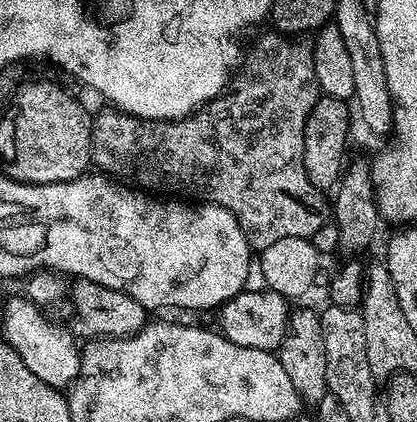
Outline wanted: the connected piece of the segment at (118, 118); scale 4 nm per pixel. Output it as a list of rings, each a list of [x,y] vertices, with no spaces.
[[[278,32],[263,34],[255,42],[251,55],[246,55],[241,69],[232,77],[229,89],[220,94],[218,98],[199,107],[194,114],[187,118],[179,118],[176,122],[145,122],[141,118],[135,118],[131,114],[121,114],[114,108],[107,108],[104,114],[95,114],[91,124],[91,161],[102,173],[143,192],[158,192],[163,196],[174,196],[179,200],[198,200],[203,204],[220,206],[229,212],[241,224],[241,232],[245,232],[247,243],[252,251],[262,252],[271,244],[277,243],[285,237],[299,237],[310,240],[314,234],[332,217],[333,210],[325,199],[324,191],[317,189],[309,180],[309,176],[303,167],[303,149],[305,148],[305,124],[309,120],[309,112],[313,112],[315,101],[320,98],[321,91],[318,86],[317,76],[314,75],[314,60],[312,51],[302,46],[302,41],[294,37]]]

